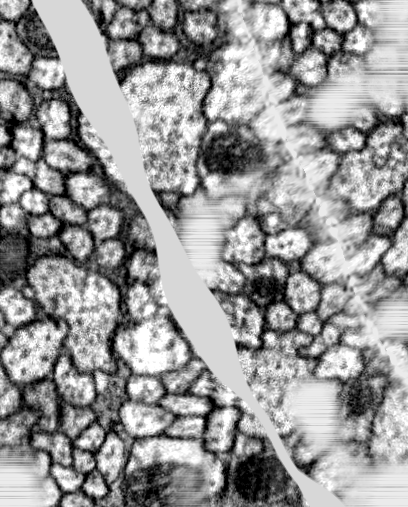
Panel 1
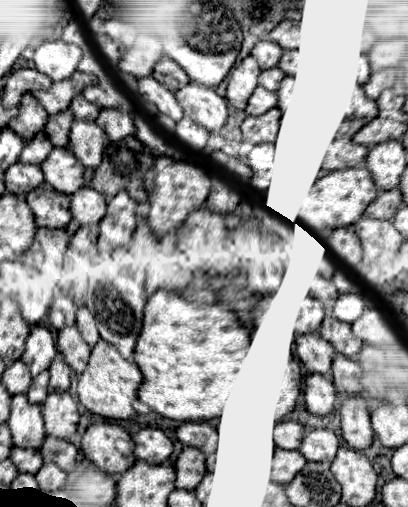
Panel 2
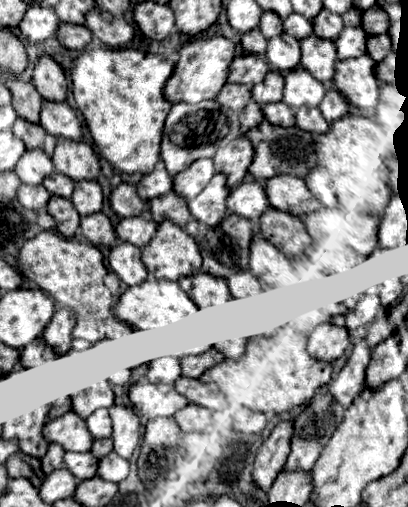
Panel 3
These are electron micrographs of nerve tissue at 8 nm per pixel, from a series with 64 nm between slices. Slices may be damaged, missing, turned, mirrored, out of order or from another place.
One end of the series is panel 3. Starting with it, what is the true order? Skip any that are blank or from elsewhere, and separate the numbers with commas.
3, 2, 1

